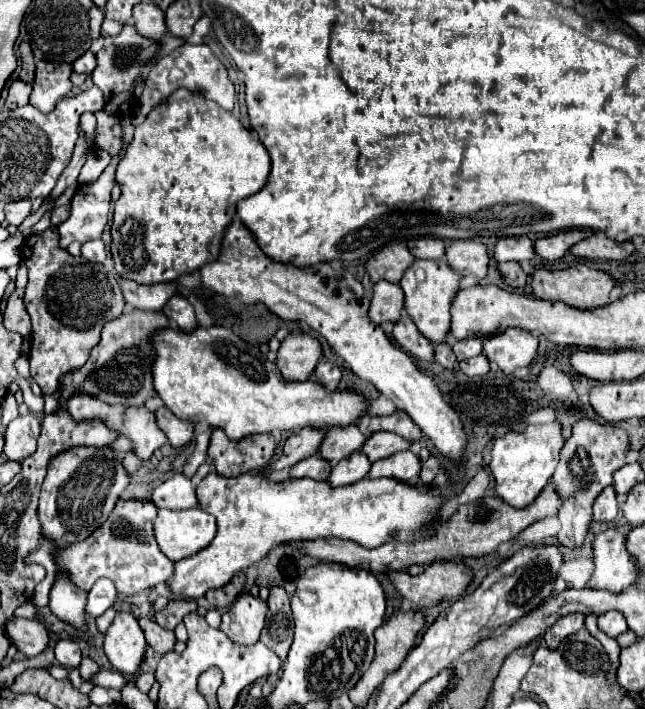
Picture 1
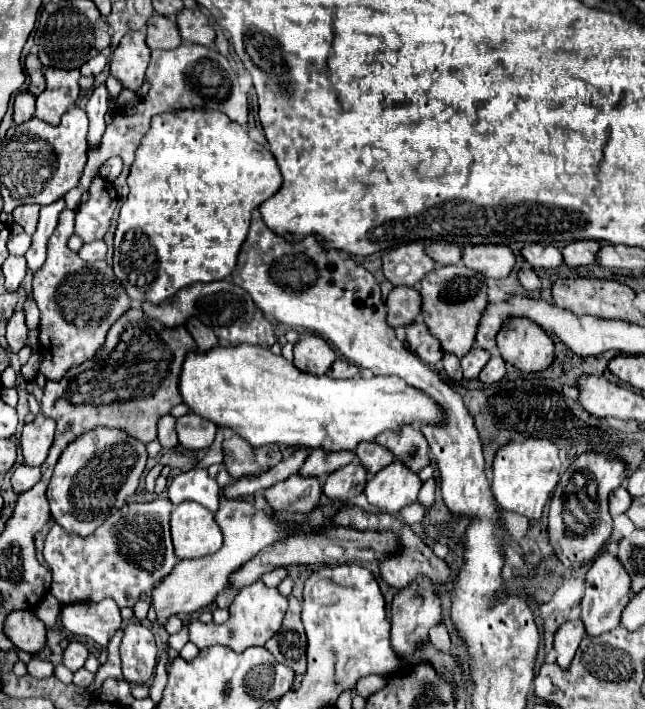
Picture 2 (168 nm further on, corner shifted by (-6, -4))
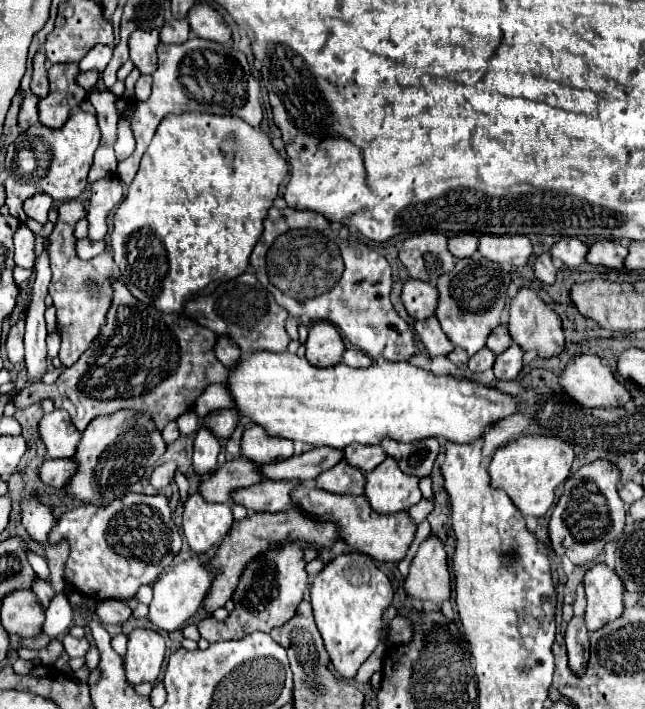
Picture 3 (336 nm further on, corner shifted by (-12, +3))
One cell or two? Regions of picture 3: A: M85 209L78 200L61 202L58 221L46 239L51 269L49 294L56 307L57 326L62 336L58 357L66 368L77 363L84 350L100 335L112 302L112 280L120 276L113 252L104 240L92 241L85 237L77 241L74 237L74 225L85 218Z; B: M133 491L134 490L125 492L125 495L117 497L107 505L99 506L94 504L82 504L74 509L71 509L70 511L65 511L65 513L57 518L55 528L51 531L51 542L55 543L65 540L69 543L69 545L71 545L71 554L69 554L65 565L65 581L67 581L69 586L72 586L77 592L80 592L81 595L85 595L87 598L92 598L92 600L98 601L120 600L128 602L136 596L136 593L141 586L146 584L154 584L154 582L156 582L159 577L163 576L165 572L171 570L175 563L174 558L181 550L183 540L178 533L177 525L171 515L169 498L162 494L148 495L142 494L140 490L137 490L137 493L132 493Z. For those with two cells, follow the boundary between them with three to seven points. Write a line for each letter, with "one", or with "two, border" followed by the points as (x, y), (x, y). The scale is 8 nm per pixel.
A: two, border (76, 240), (74, 251), (82, 259), (91, 258), (108, 248)
B: one

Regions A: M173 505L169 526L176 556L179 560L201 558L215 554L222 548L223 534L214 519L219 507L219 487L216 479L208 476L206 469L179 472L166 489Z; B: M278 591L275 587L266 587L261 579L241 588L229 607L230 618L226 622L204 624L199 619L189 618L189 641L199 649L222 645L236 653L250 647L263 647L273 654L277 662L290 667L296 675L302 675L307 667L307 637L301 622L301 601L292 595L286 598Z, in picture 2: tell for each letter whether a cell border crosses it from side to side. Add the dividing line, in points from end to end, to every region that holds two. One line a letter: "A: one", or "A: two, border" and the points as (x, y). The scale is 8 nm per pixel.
A: two, border (173, 505), (191, 500), (200, 503), (213, 513)
B: two, border (287, 598), (288, 604), (281, 623), (263, 644), (263, 647)

